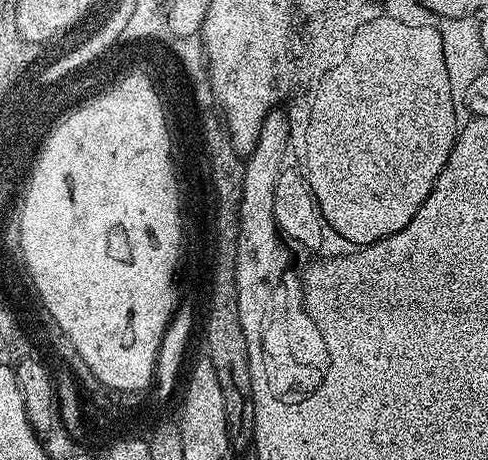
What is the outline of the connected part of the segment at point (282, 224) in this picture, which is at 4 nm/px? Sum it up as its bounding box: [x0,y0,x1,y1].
[271,146,431,288]

